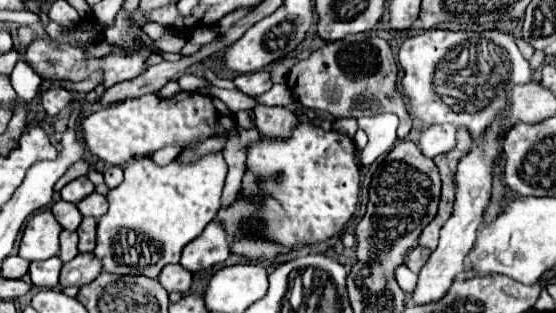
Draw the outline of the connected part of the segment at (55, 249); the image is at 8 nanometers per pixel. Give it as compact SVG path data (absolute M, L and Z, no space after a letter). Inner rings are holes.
M49 209L37 211L25 225L19 255L27 261L43 261L59 253L59 233L63 227Z

